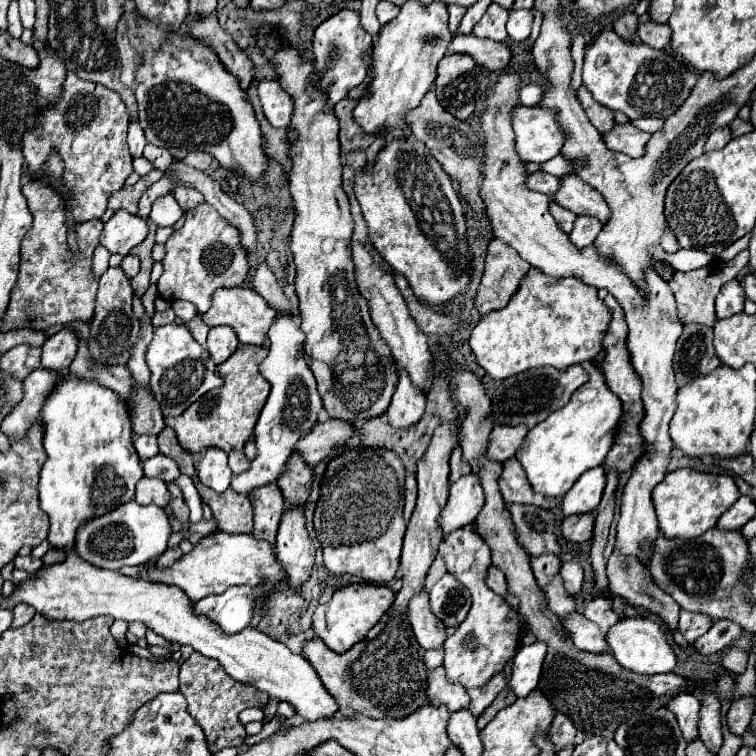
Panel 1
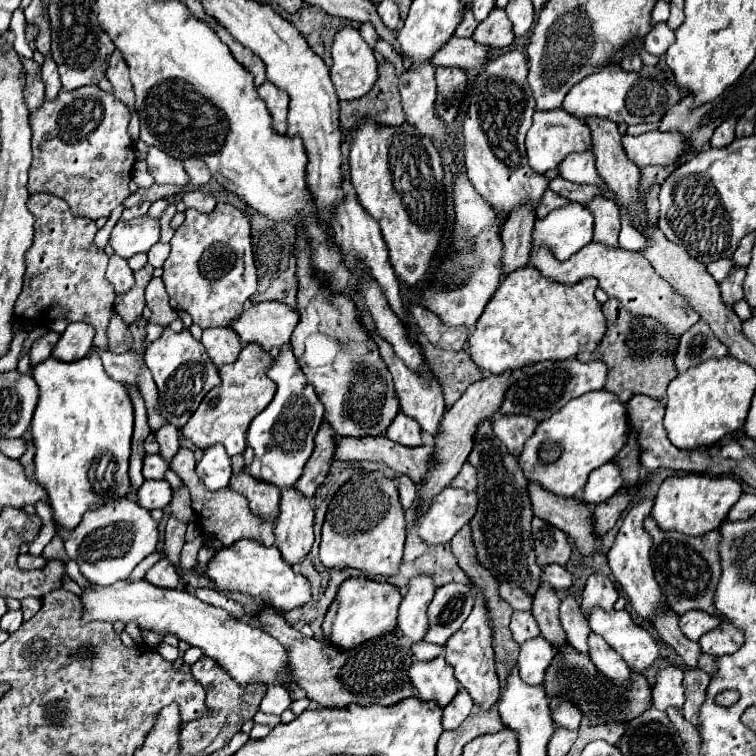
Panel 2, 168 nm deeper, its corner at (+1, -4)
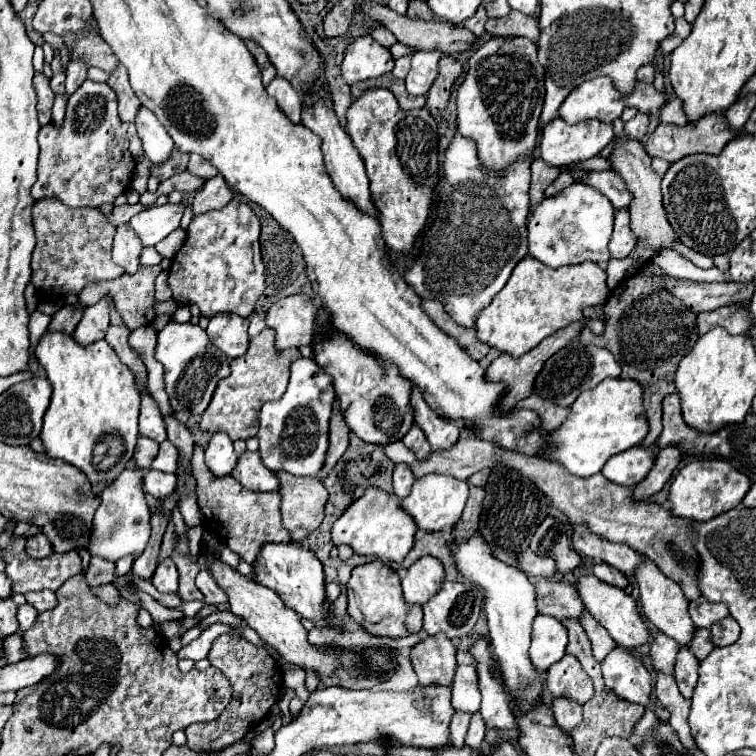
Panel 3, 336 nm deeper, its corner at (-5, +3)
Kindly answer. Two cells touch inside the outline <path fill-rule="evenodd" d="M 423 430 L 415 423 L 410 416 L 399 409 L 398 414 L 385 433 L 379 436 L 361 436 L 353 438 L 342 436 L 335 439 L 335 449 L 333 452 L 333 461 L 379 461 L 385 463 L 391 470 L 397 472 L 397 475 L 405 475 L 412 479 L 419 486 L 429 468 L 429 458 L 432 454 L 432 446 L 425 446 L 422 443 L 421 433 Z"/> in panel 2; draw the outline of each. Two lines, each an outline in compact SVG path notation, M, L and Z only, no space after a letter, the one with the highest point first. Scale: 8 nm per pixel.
M399 409L398 414L396 414L392 423L389 424L385 434L394 443L403 444L406 447L417 447L423 445L421 439L422 432L423 430L419 427L419 424L415 423L410 416Z
M385 433L379 436L361 436L353 438L342 436L335 439L335 449L333 452L333 461L379 461L385 463L391 470L397 472L397 475L405 475L412 479L419 486L429 468L429 458L432 454L432 446L420 445L417 447L406 447L403 444L394 443Z

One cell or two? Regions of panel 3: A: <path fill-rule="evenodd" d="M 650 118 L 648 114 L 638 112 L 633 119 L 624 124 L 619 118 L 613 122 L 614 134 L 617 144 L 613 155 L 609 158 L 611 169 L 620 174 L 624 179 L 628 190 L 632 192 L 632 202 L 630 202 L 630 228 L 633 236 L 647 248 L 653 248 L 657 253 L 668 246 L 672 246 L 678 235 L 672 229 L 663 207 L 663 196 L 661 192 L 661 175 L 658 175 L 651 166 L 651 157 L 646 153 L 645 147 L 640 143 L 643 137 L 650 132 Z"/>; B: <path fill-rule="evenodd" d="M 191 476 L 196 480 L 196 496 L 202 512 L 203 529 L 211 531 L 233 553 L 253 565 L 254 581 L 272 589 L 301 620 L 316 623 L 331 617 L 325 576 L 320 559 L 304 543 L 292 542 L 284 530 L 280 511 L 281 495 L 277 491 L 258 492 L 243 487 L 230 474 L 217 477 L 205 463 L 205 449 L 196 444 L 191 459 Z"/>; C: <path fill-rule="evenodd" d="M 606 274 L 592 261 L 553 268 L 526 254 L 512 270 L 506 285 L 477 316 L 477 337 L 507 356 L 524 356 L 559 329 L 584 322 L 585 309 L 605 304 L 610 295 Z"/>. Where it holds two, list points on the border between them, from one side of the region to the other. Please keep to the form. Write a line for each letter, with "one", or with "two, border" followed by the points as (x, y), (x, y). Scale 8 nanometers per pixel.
A: two, border (624, 124), (623, 133), (628, 138), (639, 142)
B: two, border (291, 542), (268, 542), (259, 551), (252, 564)
C: one

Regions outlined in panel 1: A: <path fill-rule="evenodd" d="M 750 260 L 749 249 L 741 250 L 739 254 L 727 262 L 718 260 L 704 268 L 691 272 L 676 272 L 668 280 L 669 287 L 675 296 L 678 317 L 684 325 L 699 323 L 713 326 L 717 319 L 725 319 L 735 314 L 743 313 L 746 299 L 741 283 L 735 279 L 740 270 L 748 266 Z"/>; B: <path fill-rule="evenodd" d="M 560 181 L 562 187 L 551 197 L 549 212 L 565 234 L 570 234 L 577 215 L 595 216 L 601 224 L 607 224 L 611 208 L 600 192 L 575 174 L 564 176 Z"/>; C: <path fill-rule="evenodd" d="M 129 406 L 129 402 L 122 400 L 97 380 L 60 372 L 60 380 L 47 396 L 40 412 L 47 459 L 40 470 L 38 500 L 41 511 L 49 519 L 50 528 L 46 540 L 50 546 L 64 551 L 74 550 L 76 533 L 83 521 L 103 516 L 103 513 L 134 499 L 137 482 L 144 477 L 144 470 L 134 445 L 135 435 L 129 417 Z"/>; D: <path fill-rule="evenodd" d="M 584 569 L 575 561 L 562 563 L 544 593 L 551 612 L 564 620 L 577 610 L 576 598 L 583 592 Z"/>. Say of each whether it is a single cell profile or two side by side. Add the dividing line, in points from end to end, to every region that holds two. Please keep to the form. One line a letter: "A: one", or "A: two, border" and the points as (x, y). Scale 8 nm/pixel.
A: two, border (734, 279), (727, 281), (716, 295), (714, 312), (718, 318)
B: two, border (551, 198), (570, 209), (576, 215)
C: one
D: two, border (557, 575), (561, 578), (564, 588), (576, 597)

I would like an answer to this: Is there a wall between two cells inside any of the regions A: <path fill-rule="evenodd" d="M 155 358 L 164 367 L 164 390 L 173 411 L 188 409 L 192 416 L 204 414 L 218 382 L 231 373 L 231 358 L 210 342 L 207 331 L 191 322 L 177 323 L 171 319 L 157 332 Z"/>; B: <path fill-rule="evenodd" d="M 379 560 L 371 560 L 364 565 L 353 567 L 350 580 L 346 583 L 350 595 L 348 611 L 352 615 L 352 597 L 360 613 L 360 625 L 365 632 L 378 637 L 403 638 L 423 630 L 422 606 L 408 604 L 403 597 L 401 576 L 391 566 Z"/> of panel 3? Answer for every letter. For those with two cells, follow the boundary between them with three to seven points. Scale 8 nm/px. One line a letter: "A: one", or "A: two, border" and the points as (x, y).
A: one
B: one

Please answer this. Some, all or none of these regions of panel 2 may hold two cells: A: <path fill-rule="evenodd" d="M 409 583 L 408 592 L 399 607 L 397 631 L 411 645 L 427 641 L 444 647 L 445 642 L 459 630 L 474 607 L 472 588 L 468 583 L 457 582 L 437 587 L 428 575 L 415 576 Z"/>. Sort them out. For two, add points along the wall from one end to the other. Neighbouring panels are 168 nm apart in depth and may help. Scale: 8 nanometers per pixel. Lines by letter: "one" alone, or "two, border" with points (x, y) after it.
A: two, border (437, 587), (427, 605), (428, 626), (424, 636), (425, 640)

